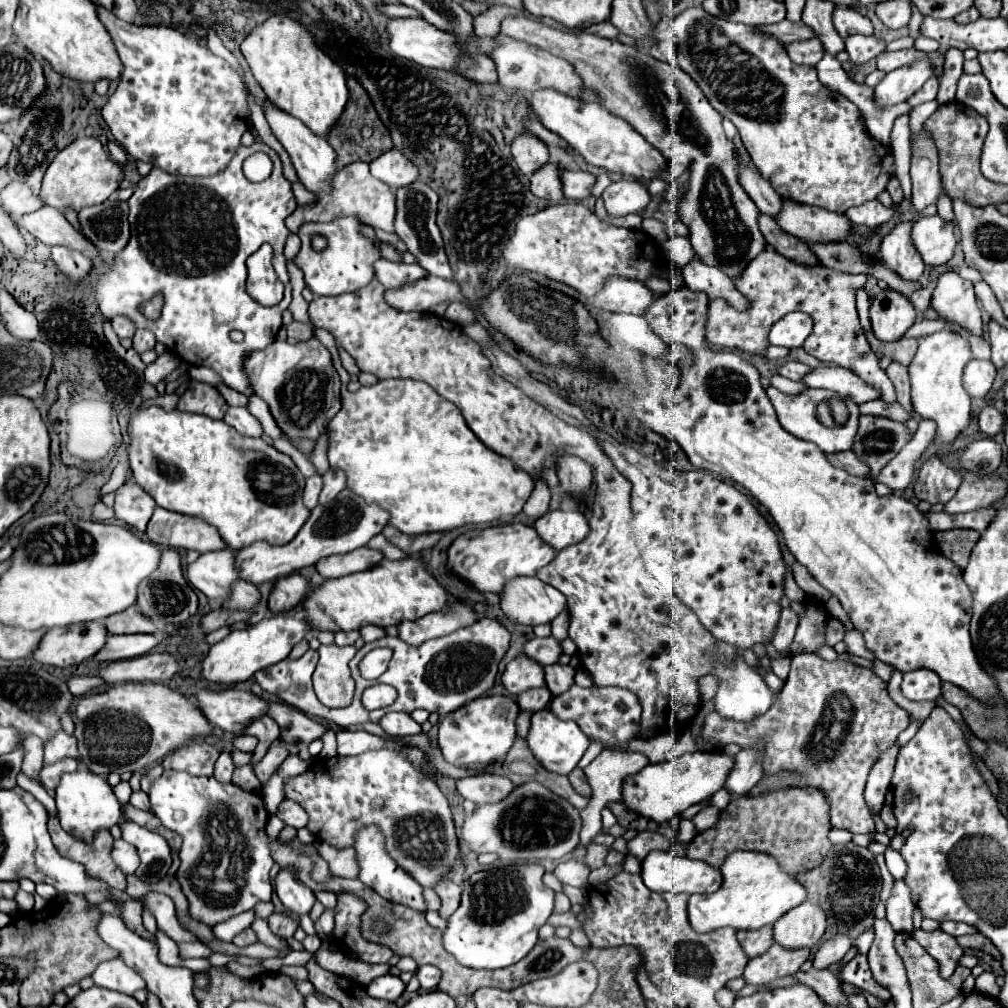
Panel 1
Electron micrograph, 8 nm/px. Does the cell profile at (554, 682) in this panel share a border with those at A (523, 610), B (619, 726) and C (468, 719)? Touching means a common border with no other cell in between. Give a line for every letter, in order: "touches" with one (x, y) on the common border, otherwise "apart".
A: apart
B: touches (564, 691)
C: apart

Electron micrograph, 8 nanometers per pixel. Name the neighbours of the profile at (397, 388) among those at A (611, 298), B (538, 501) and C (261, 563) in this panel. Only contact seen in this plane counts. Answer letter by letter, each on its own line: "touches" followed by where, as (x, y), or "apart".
A: apart
B: touches (530, 495)
C: touches (371, 502)

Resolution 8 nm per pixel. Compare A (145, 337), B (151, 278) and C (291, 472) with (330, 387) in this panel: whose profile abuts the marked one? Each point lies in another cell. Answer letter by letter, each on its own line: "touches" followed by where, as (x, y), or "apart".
A: apart
B: touches (245, 370)
C: apart

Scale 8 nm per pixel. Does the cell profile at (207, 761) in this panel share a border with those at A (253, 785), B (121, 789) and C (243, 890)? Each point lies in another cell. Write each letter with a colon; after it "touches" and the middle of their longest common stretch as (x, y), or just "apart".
A: apart
B: apart
C: touches (188, 773)

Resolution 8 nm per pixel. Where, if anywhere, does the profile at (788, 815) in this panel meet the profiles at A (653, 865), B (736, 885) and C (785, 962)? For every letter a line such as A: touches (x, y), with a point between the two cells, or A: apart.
A: touches (703, 861)
B: touches (763, 853)
C: apart

